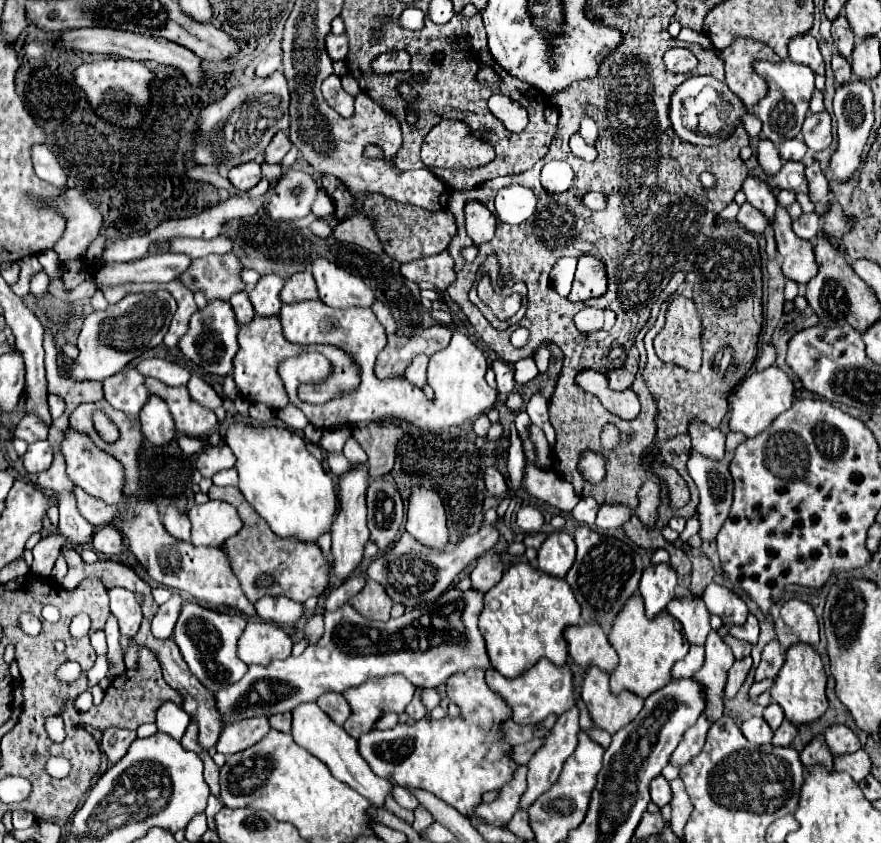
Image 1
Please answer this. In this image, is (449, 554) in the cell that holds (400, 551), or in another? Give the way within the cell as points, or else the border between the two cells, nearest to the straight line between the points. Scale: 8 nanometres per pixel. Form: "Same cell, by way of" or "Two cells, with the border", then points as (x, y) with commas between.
Same cell, by way of (409, 551)

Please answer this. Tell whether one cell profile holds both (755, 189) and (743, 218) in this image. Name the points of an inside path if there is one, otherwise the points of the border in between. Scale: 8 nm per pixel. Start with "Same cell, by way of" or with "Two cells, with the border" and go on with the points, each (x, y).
Two cells, with the border (747, 202), (751, 203), (754, 207), (757, 207), (764, 215), (766, 215), (770, 223)

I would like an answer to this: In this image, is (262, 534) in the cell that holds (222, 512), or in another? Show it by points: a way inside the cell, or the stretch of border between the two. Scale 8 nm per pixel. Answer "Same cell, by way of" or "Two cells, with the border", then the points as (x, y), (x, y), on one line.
Two cells, with the border (209, 500), (220, 500), (230, 503), (230, 505), (233, 505), (238, 510), (238, 515), (245, 523), (242, 530), (231, 539), (228, 539), (221, 548)

